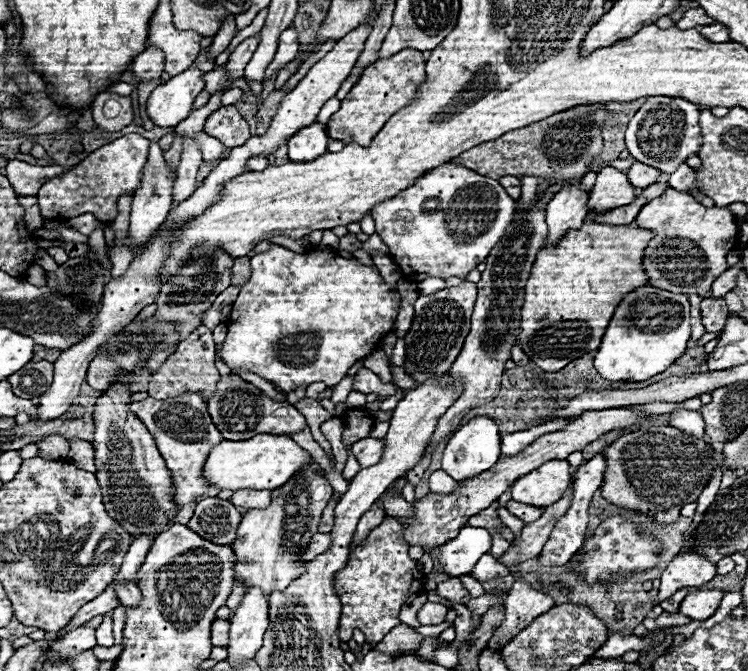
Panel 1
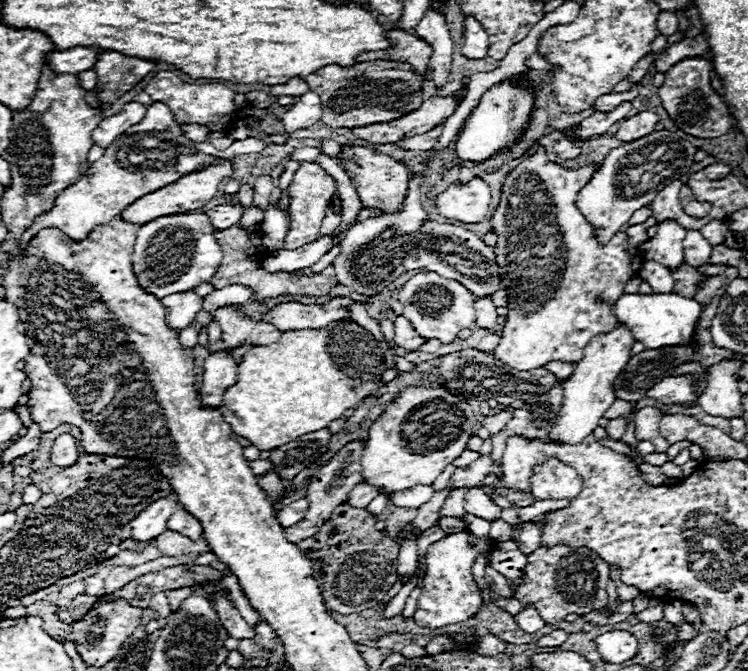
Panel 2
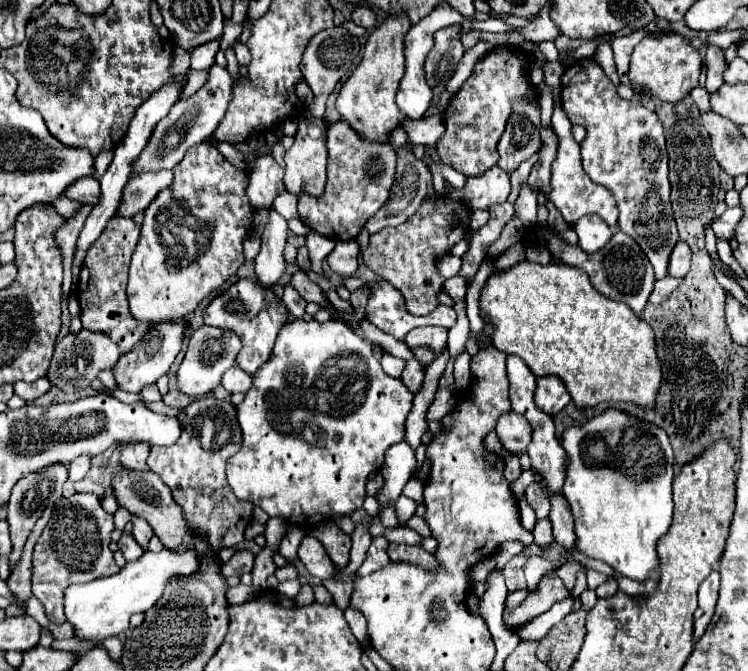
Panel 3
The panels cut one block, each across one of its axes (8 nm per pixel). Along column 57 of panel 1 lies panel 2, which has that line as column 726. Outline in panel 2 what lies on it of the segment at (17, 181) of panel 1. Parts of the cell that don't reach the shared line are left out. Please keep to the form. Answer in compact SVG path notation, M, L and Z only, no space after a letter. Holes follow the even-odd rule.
M716 162L716 164L706 166L706 168L704 168L704 172L706 172L706 176L708 176L710 180L722 180L722 178L726 178L726 176L732 172L732 168L730 168L728 164Z

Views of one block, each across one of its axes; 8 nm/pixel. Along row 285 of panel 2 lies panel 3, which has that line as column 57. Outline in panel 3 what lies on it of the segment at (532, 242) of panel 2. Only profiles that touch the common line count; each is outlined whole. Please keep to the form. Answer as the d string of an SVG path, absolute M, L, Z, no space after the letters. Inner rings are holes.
M74 494L56 502L50 522L46 524L32 556L32 594L42 602L46 618L54 624L64 624L64 590L70 584L92 582L96 578L112 576L120 568L114 564L108 548L114 530L112 516L100 506L94 494Z

